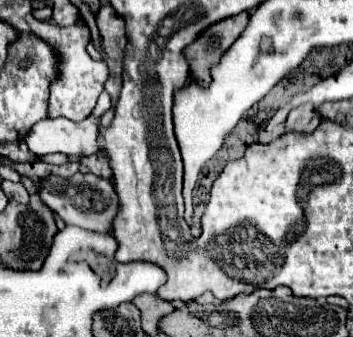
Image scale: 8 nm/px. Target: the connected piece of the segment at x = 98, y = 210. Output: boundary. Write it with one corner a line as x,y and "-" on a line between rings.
75,173
69,179
49,175
39,181
39,187
41,187
41,199
67,225
77,225
81,229
97,231
97,233
111,233
111,221
119,211
119,197
115,197
115,187
111,185
111,181
99,179
93,173
87,173
87,175

